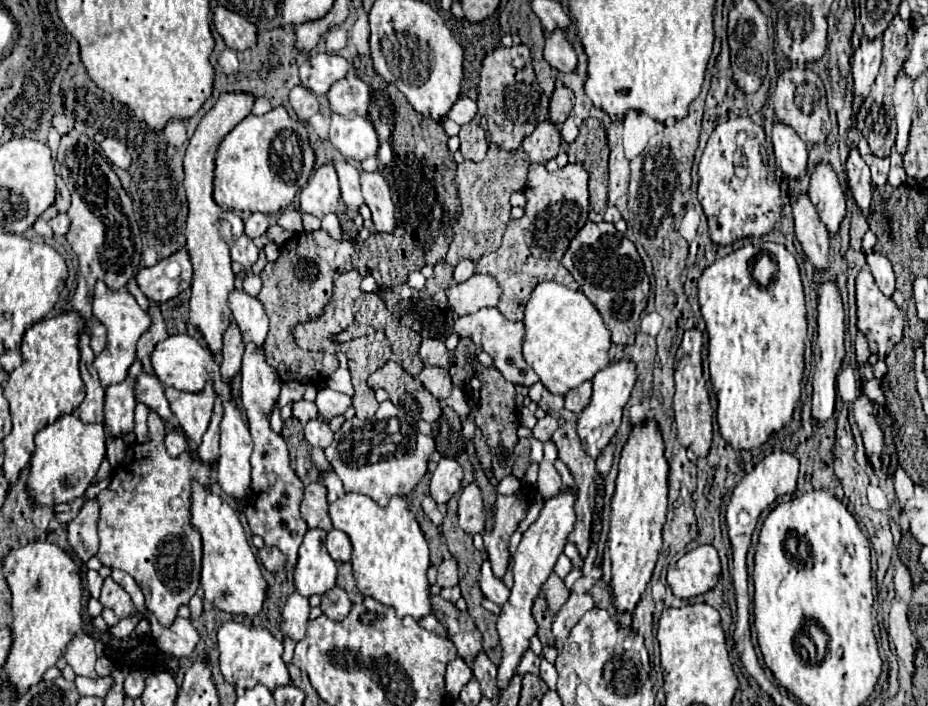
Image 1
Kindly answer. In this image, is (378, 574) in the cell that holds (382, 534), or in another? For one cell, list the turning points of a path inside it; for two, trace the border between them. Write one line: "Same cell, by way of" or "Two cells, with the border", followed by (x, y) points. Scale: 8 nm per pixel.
Same cell, by way of (385, 549)

